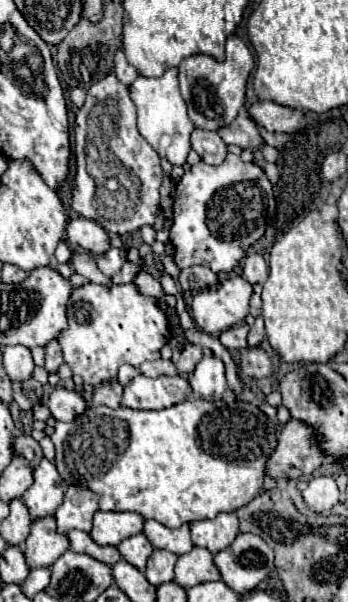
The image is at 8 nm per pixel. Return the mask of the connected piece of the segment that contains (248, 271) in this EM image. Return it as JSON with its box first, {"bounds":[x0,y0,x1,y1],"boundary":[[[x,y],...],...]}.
{"bounds":[242,252,270,284],"boundary":[[[248,252],[246,260],[244,260],[244,268],[242,268],[242,278],[246,278],[250,284],[262,284],[268,278],[270,270],[266,260],[262,258],[262,254],[258,252]]]}

